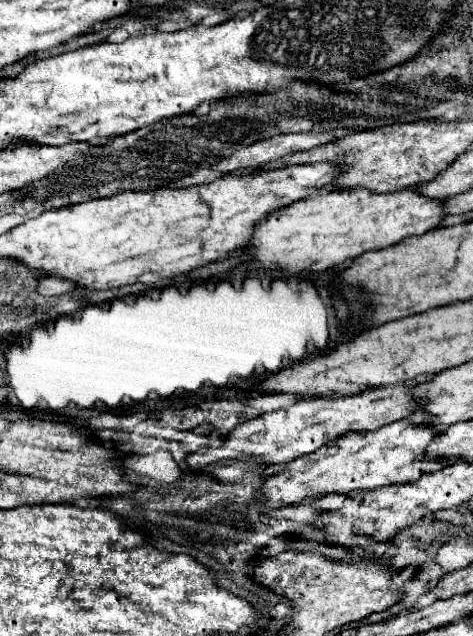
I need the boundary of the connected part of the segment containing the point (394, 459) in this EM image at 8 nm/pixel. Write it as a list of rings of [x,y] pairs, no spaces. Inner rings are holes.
[[[410,420],[388,424],[376,432],[348,432],[348,436],[340,436],[340,440],[332,440],[324,448],[312,452],[312,456],[292,460],[284,472],[274,474],[264,482],[260,494],[270,508],[280,508],[288,504],[300,504],[306,498],[328,492],[350,494],[358,490],[414,482],[426,472],[436,472],[452,464],[452,458],[426,460],[426,446],[436,436],[440,436],[436,426],[414,424]],[[298,484],[304,484],[304,488],[298,488]]]

